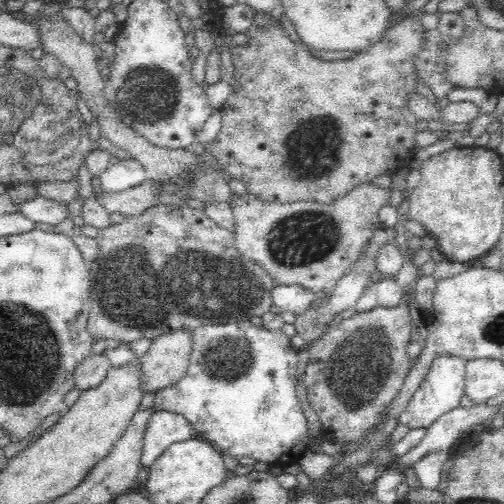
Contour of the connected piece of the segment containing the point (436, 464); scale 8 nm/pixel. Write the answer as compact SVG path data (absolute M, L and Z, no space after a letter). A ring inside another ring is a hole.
M437 450L420 457L412 466L416 474L414 483L426 489L441 489L445 478L442 466L451 453L452 451Z

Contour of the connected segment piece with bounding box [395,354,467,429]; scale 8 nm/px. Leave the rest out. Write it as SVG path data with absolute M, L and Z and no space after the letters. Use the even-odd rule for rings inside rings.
M448 354L438 355L436 360L432 362L432 368L428 370L426 378L422 380L406 410L401 412L395 424L402 424L409 429L428 429L442 414L446 414L460 405L462 398L465 396L466 364L467 361L464 358Z

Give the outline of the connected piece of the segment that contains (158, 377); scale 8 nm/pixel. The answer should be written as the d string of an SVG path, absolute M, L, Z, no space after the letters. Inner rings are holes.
M179 328L152 340L148 352L139 357L144 393L162 393L183 378L192 355L190 336L190 331Z

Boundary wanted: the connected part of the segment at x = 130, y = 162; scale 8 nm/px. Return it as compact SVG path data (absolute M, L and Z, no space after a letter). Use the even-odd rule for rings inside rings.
M128 158L111 165L98 175L103 192L120 192L121 190L142 184L149 178L146 169L138 160Z

